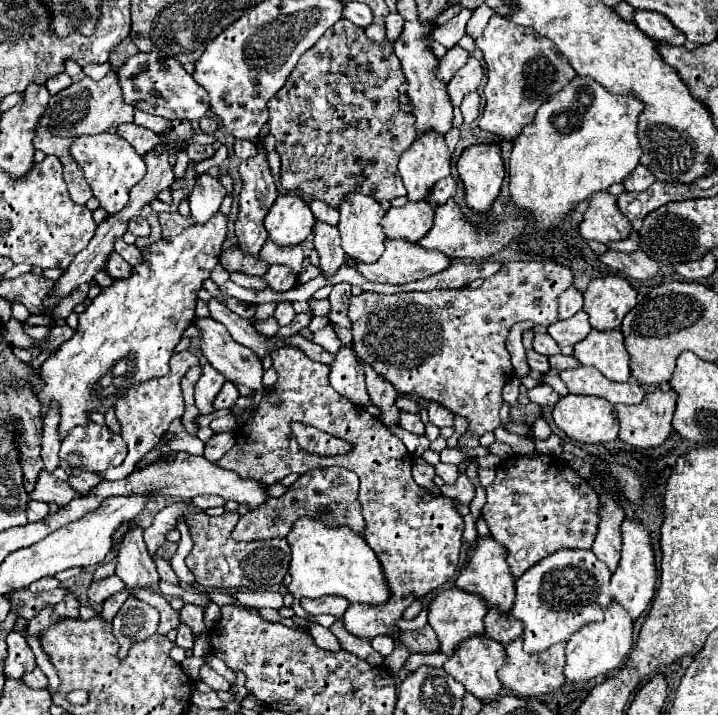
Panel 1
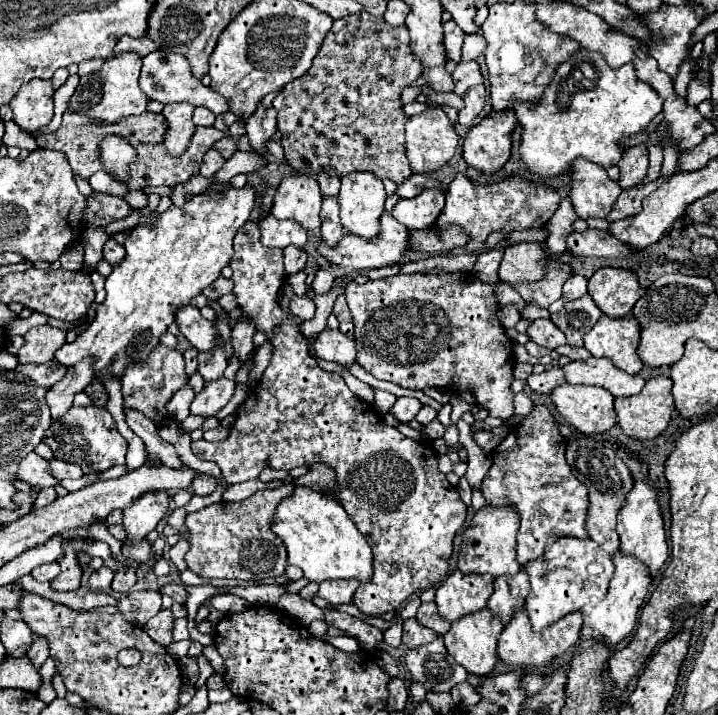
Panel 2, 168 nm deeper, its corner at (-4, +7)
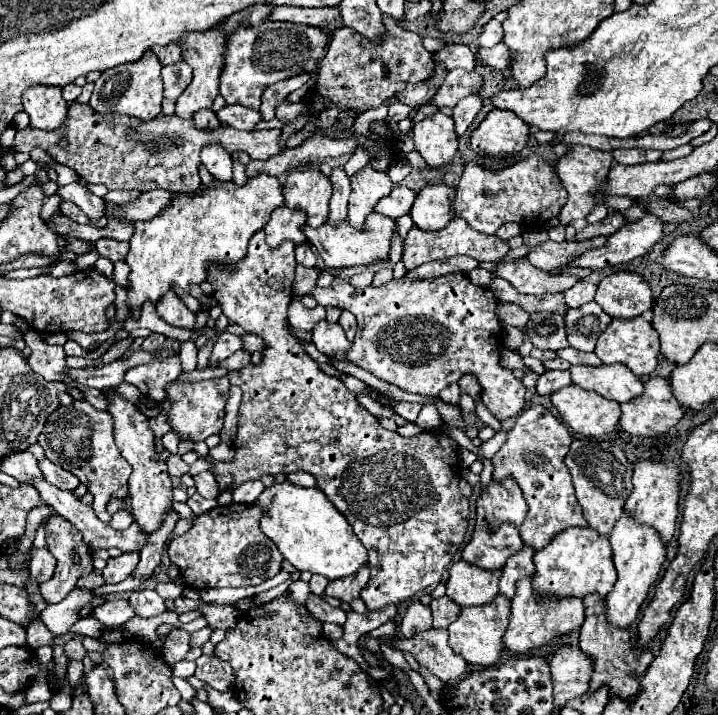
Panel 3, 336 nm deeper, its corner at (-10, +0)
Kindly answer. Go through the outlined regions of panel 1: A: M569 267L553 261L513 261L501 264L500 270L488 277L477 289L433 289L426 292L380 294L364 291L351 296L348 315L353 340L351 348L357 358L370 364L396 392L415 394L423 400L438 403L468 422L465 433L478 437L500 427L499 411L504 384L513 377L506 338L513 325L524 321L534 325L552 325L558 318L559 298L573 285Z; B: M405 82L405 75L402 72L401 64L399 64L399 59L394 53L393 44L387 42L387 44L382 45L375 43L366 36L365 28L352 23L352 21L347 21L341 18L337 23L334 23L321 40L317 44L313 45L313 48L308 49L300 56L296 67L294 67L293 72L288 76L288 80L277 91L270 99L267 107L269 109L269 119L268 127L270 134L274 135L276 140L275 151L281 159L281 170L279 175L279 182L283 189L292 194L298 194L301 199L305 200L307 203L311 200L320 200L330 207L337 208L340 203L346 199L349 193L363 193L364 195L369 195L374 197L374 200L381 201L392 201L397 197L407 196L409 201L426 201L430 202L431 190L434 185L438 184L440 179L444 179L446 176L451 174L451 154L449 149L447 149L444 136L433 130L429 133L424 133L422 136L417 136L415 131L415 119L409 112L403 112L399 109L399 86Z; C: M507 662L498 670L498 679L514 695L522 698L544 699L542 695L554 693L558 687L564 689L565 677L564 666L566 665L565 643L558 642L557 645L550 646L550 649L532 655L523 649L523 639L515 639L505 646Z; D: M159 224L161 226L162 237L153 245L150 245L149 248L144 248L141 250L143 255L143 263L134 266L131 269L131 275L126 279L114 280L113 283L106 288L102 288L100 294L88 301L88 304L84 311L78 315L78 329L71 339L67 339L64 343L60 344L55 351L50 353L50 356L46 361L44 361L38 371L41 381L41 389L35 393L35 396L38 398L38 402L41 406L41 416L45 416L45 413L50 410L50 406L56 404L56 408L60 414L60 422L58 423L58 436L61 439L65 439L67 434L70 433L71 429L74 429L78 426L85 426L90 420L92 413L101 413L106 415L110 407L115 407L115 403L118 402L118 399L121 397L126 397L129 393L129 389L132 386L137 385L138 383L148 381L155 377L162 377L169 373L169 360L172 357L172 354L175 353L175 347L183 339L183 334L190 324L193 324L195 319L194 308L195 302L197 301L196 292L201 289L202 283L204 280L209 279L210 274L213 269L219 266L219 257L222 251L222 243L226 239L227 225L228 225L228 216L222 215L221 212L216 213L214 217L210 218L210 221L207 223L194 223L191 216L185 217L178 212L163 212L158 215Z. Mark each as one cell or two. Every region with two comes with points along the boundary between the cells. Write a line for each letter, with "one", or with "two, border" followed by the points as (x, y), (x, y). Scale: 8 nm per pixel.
A: one
B: two, border (417, 136), (400, 155), (396, 164), (398, 175), (402, 179), (407, 195)
C: one
D: one

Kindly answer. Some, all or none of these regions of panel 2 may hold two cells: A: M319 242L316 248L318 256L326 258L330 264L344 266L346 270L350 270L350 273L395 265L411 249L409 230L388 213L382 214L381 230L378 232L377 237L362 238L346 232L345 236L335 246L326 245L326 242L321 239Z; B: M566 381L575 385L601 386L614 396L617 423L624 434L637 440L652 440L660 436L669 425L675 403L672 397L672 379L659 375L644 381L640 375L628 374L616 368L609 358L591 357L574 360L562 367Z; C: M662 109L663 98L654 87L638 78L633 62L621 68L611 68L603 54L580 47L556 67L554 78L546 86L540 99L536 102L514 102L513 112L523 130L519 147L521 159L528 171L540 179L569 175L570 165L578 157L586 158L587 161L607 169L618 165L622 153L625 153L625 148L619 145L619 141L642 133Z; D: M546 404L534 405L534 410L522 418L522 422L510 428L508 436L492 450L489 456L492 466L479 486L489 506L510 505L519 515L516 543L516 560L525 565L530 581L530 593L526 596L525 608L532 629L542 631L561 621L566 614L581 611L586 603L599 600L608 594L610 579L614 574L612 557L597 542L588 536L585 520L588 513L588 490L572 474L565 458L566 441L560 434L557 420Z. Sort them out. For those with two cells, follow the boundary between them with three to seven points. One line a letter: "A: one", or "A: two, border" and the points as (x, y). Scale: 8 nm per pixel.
A: one
B: two, border (646, 381), (637, 393), (614, 397)
C: one
D: two, border (589, 537), (562, 535), (550, 543), (540, 555), (524, 564)

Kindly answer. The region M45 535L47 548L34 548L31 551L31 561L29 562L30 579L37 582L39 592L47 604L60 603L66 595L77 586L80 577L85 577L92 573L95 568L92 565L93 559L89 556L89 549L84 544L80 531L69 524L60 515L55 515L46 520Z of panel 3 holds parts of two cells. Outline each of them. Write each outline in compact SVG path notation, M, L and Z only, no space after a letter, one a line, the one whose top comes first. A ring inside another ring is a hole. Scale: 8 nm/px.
M56 514L46 520L45 528L47 548L50 550L50 553L54 555L57 564L52 580L38 585L39 592L47 604L60 603L60 601L65 599L66 595L72 591L72 588L77 586L80 577L89 575L95 568L92 565L93 559L89 556L89 549L87 545L84 544L80 531L78 531L74 525L69 524L62 516Z
M34 548L31 551L31 561L29 562L30 579L37 584L47 583L52 580L56 570L57 561L48 548Z

